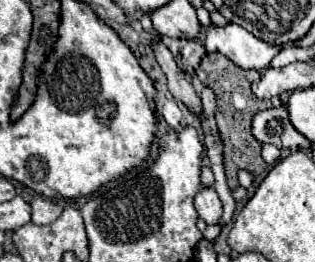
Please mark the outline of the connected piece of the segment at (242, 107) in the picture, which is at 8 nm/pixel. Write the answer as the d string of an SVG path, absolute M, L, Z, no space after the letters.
M208 53L200 67L196 69L198 79L212 87L216 93L216 125L220 131L220 139L224 143L224 167L226 167L226 179L228 179L228 187L236 189L238 187L238 171L246 169L252 175L260 175L266 169L264 159L260 157L260 147L262 143L254 141L252 133L250 133L250 117L262 109L270 109L270 107L278 107L280 99L272 97L268 101L258 99L252 91L250 85L256 79L256 73L252 75L252 69L242 69L236 63L232 63L228 57L224 57L222 53Z

